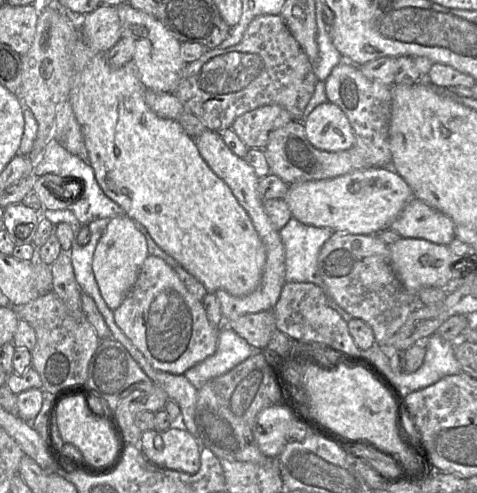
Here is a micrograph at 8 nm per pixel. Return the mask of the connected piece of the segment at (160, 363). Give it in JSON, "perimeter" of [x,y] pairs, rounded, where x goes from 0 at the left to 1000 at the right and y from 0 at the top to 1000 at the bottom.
{"perimeter":[[[310,517],[277,586],[237,635],[245,661],[327,751],[382,761],[455,708],[461,665],[438,653],[423,611],[392,588],[365,546],[333,521]]]}

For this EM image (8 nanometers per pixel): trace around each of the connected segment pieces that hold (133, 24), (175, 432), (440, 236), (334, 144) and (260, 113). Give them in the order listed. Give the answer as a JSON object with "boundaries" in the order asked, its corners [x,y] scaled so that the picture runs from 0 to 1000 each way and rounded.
{"boundaries":[[[[270,6],[243,14],[254,45],[254,75],[273,75],[281,81],[283,103],[277,124],[285,130],[296,166],[306,181],[363,189],[394,130],[379,114],[379,85],[325,32],[283,18]]],[[[379,866],[312,872],[296,882],[291,907],[327,945],[409,961],[421,945],[421,915],[407,884]]],[[[864,400],[818,465],[843,483],[889,485],[939,497],[954,479],[954,456],[943,440]]],[[[688,205],[667,213],[633,249],[646,284],[665,302],[709,308],[744,296],[734,245],[704,211]]],[[[566,211],[499,235],[484,260],[520,300],[553,302],[568,270],[614,243],[600,221]]]]}

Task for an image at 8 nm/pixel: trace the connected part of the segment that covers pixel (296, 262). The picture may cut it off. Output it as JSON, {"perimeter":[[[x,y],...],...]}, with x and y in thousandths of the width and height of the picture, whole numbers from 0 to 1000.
{"perimeter":[[[610,440],[606,450],[585,469],[597,505],[597,572],[654,574],[667,580],[683,600],[686,617],[700,627],[725,653],[732,655],[740,643],[715,625],[694,602],[690,588],[667,552],[667,517],[700,469],[690,462],[660,460],[627,450]]]}

